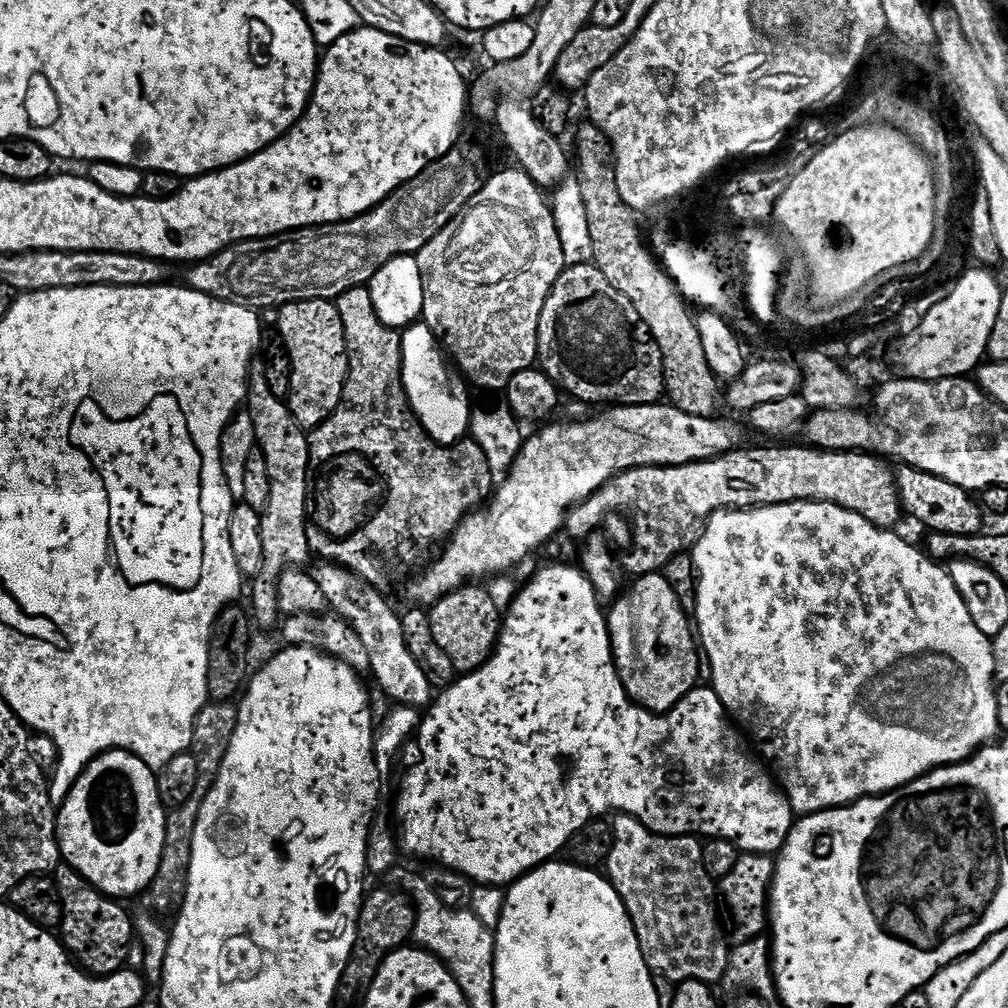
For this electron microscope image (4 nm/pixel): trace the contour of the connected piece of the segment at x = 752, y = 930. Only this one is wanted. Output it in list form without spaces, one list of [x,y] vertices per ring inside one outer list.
[[[750,852],[739,856],[730,874],[719,877],[718,900],[722,905],[722,928],[733,945],[748,943],[765,935],[770,924],[770,893],[775,869],[772,856]]]

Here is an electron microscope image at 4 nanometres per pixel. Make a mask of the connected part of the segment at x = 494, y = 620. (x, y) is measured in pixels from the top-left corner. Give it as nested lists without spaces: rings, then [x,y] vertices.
[[[467,584],[456,588],[427,609],[434,642],[438,642],[442,654],[450,658],[453,669],[460,674],[481,668],[491,658],[496,639],[500,637],[502,611],[492,602],[489,591],[480,587],[478,584]]]

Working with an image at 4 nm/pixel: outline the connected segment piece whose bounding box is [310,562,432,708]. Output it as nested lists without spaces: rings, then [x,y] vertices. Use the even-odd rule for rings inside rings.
[[[331,562],[317,563],[316,569],[311,569],[310,575],[318,582],[318,590],[322,590],[327,607],[350,625],[360,638],[368,654],[371,675],[381,690],[395,703],[417,708],[427,707],[432,700],[428,679],[424,668],[409,652],[405,635],[402,634],[402,618],[393,608],[388,606],[384,594],[370,584],[364,583],[360,577]]]

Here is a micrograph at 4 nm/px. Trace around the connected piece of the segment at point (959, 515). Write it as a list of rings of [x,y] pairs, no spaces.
[[[907,466],[897,467],[895,474],[901,509],[907,515],[909,512],[918,523],[925,524],[928,532],[975,536],[983,531],[983,509],[979,501],[962,486],[954,486],[946,482],[946,478],[938,478],[934,474],[926,474],[922,470]]]

